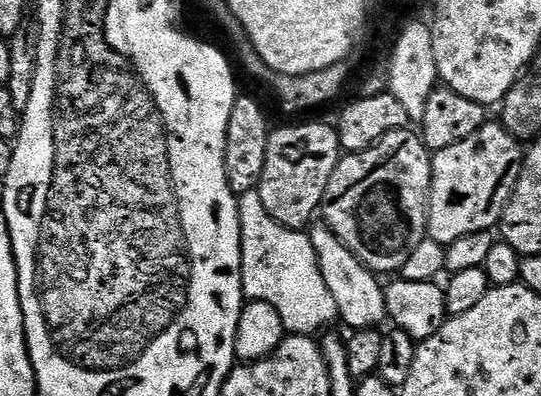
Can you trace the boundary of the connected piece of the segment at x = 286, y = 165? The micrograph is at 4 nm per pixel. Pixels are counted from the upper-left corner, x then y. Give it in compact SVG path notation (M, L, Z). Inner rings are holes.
M309 121L306 125L274 128L269 134L261 183L255 190L259 199L263 199L263 207L267 207L267 215L288 229L308 230L314 220L313 209L320 210L324 206L327 183L331 183L331 175L335 175L335 167L342 156L340 135L332 124ZM277 189L281 193L277 193ZM293 189L301 190L296 193Z

